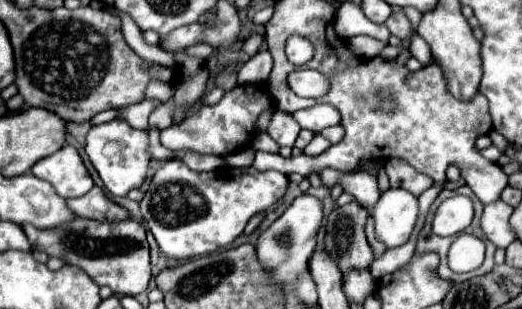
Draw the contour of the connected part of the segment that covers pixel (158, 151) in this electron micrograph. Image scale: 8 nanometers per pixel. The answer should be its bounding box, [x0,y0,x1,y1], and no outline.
[149,129,175,160]

